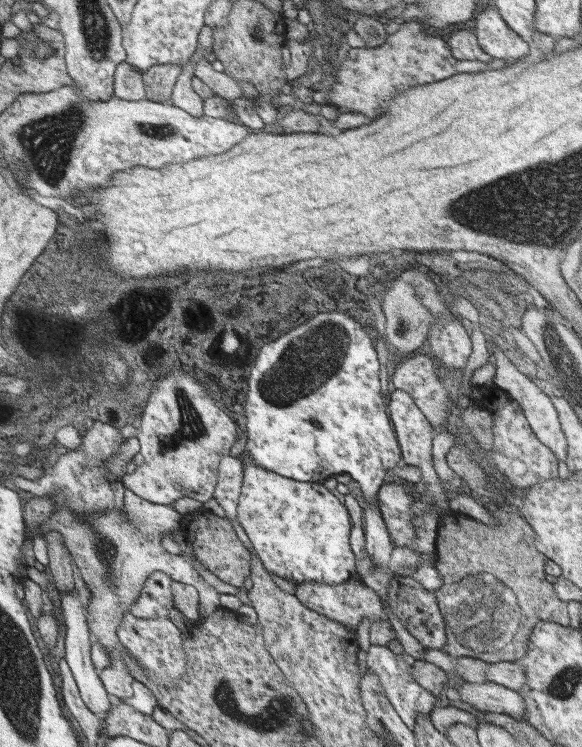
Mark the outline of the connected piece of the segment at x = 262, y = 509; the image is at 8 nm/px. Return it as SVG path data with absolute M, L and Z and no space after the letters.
M245 457L244 461L244 486L241 493L241 498L239 502L238 510L238 521L240 525L245 530L254 550L256 551L255 556L263 563L264 569L270 574L275 574L283 580L288 580L289 582L299 584L300 582L324 582L325 584L341 584L347 579L353 578L355 576L355 566L353 566L353 554L349 550L349 516L347 516L347 510L345 506L331 494L323 488L322 483L315 482L299 482L294 481L290 478L285 478L284 475L275 474L273 471L265 470L260 466L256 465L256 462L251 460L251 458Z

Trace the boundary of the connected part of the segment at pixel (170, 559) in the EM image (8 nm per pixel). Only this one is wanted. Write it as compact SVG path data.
M126 491L124 511L107 510L99 514L91 514L87 518L79 518L75 511L61 507L53 512L40 525L42 535L58 530L66 538L66 545L74 558L74 564L81 570L83 579L91 590L91 598L87 603L88 625L94 641L105 647L112 658L111 666L99 670L99 678L106 686L107 693L119 700L133 698L133 682L136 678L131 674L124 658L123 644L119 630L121 623L139 600L148 578L159 571L169 574L175 581L189 583L197 588L201 596L198 621L203 622L208 616L222 607L221 594L203 580L203 576L195 570L193 558L188 555L173 554L164 547L165 535L172 530L182 528L184 516L175 512L171 505L159 505L145 500L141 495Z

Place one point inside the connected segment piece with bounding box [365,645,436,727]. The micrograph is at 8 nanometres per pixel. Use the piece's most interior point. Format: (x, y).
(408, 698)

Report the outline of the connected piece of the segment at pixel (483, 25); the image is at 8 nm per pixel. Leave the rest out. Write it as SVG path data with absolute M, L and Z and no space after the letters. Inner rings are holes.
M495 8L477 14L473 35L476 36L480 49L493 60L520 60L529 52L527 44L507 27Z

